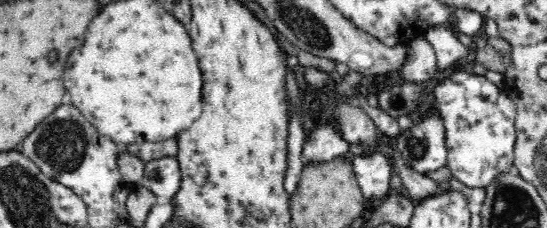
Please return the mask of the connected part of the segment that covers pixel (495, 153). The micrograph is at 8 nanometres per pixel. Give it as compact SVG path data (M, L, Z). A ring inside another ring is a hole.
M457 70L444 78L432 90L438 111L443 118L448 147L447 166L458 181L469 188L483 188L503 171L509 171L513 163L515 145L515 102L505 90L497 88L485 76L471 74L468 70Z

